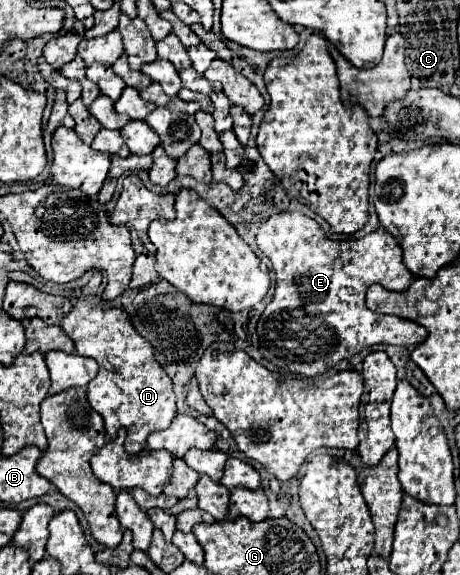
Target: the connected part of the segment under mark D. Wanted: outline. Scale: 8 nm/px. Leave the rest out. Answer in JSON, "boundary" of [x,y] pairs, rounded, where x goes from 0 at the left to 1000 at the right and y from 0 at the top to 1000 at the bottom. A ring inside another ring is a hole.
{"boundary":[[[170,523],[157,534],[157,541],[135,555],[130,569],[165,597],[170,617],[200,621],[217,635],[209,659],[200,659],[191,666],[191,701],[204,715],[213,715],[226,725],[230,753],[243,763],[252,763],[257,746],[270,743],[278,750],[278,760],[270,767],[274,788],[283,788],[283,791],[304,788],[317,777],[322,757],[339,753],[339,750],[357,750],[374,736],[374,729],[383,725],[383,690],[374,680],[374,666],[370,666],[370,656],[361,652],[361,645],[339,631],[330,600],[309,583],[296,579],[278,548],[265,537],[252,537],[252,534],[222,537],[217,530],[204,530],[191,523]]]}

